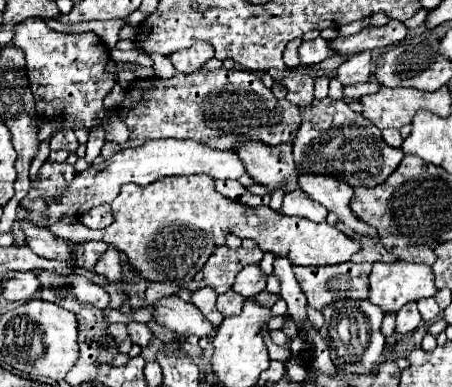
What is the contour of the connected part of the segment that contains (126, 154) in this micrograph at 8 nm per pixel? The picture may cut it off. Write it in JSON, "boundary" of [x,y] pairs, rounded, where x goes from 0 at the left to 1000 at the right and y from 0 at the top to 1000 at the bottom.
{"boundary":[[[356,359],[356,364],[330,364],[312,380],[285,380],[254,395],[246,411],[228,421],[197,426],[184,447],[170,447],[162,473],[139,488],[139,499],[108,519],[108,540],[95,550],[100,571],[82,587],[108,587],[139,561],[179,561],[201,535],[215,535],[223,525],[246,525],[259,504],[268,478],[299,473],[308,483],[321,483],[338,468],[352,468],[356,457],[378,452],[440,452],[454,447],[471,463],[529,463],[542,447],[542,432],[520,390],[480,390],[458,375],[445,375],[423,359]]]}

